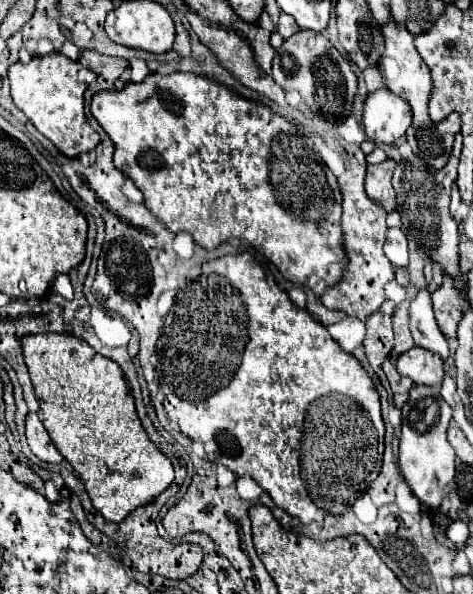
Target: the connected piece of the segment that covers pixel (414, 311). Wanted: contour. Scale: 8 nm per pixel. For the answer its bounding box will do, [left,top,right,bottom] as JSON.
[410,289,448,359]

